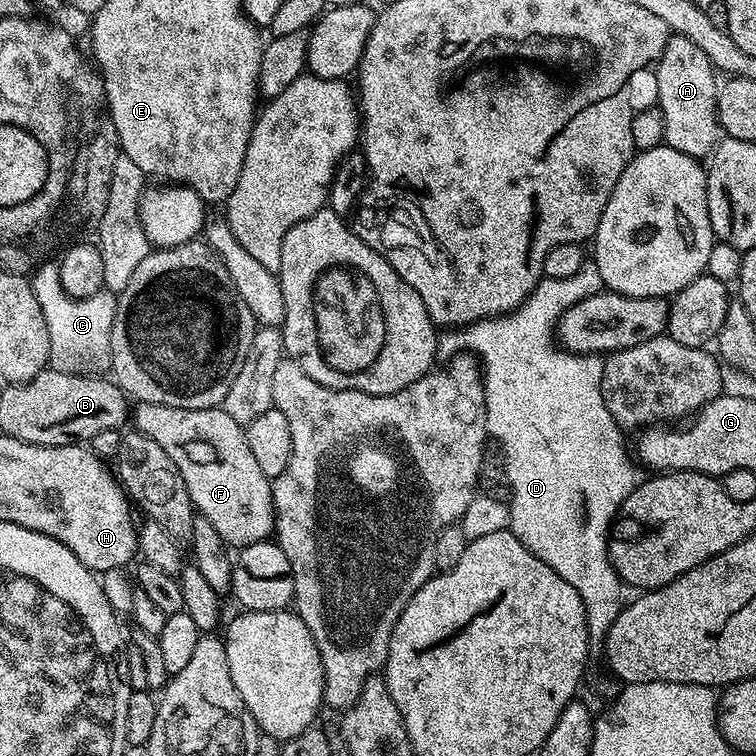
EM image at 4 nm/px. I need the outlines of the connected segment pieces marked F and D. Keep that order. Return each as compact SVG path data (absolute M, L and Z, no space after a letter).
M139 402L131 409L130 420L131 423L136 423L133 424L135 431L141 432L153 442L158 442L158 446L162 446L162 450L166 450L166 455L170 457L170 462L174 462L174 466L178 466L178 474L182 474L182 482L186 482L186 490L192 499L192 507L196 509L199 515L206 517L210 522L210 526L214 526L214 530L218 530L218 534L224 540L225 544L239 550L259 540L267 540L273 535L276 526L276 511L272 505L272 481L266 478L266 474L262 474L262 470L258 466L254 454L250 454L250 446L244 437L244 428L238 422L234 422L234 418L230 418L230 414L226 414L223 407L217 406L214 408L190 410L189 408L162 406L154 402Z
M588 262L573 277L541 279L538 287L513 312L506 312L503 316L478 320L474 324L467 325L463 330L445 331L438 340L439 351L443 355L445 352L445 357L451 358L457 355L458 348L456 348L456 344L461 344L464 347L461 349L467 350L478 357L479 363L482 365L484 405L486 406L486 422L488 423L489 437L493 441L496 439L504 448L512 448L512 456L516 459L509 462L508 477L506 477L506 483L511 488L511 501L508 504L510 531L519 538L522 546L526 546L526 550L530 550L530 554L534 554L542 562L546 562L546 566L550 566L550 570L554 570L554 574L566 578L566 582L570 582L570 586L574 586L574 590L578 590L578 594L584 600L584 609L588 619L588 643L592 646L603 645L614 618L618 618L618 614L623 610L626 603L626 597L624 597L624 592L626 593L625 585L622 583L620 575L613 570L612 563L608 561L608 538L612 521L616 519L616 512L622 506L622 502L626 502L626 498L630 498L633 490L640 485L642 468L630 455L629 449L628 452L624 449L625 433L614 422L610 410L606 410L606 402L602 398L604 360L596 354L582 356L579 352L566 352L558 346L554 337L556 335L556 324L559 322L560 316L566 310L570 310L570 306L582 302L588 296L598 294L603 288L604 283L598 274L595 263Z

